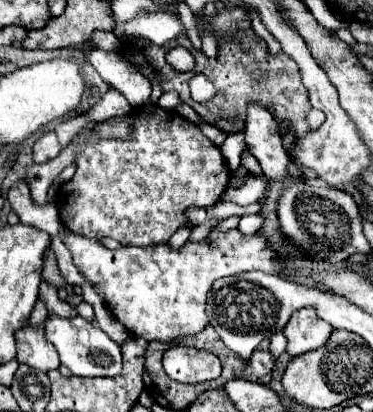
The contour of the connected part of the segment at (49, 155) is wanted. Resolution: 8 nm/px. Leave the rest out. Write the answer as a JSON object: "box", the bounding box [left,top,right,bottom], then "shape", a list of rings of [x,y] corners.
{"box":[33,132,61,164],"shape":[[[47,132],[47,134],[43,134],[43,136],[35,142],[35,146],[33,146],[33,160],[35,160],[37,164],[43,164],[43,162],[53,160],[59,152],[61,152],[61,146],[59,146],[57,134],[55,134],[55,132]]]}

